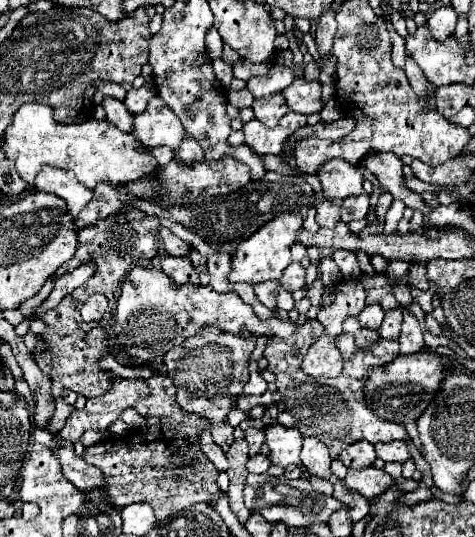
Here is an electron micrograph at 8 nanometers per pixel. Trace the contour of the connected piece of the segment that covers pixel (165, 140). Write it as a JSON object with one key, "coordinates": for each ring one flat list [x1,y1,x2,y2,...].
{"coordinates":[[155,94,151,104,147,104,147,112,135,116,133,136,147,148,169,146,171,150,177,150,183,140,183,124]]}

